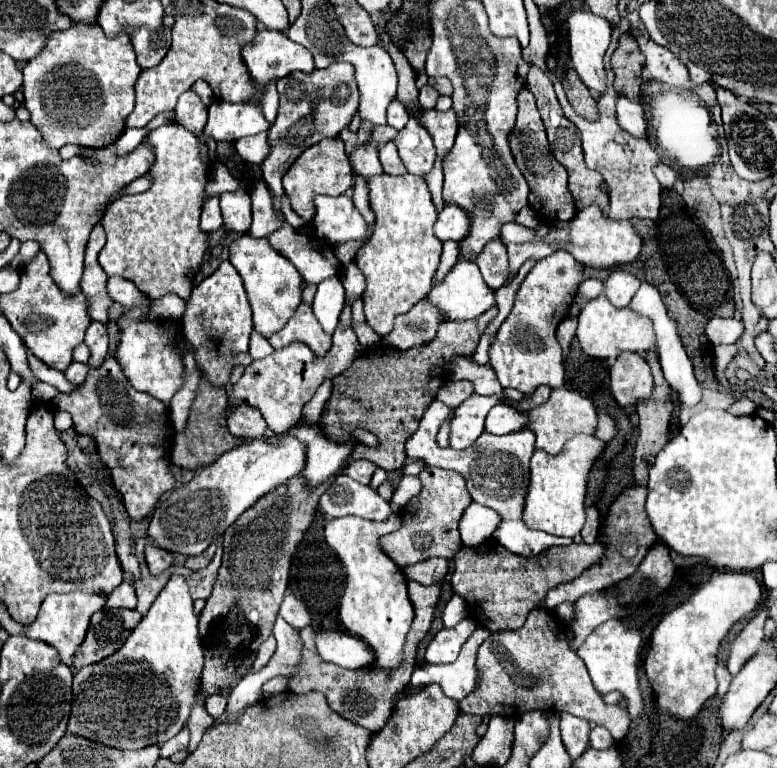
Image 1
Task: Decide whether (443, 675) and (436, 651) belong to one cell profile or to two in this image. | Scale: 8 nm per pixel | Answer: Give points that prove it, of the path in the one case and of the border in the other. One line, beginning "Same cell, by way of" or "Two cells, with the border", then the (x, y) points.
Two cells, with the border (421, 661), (429, 664), (448, 664), (454, 662), (458, 658), (464, 643), (477, 629), (477, 626)

